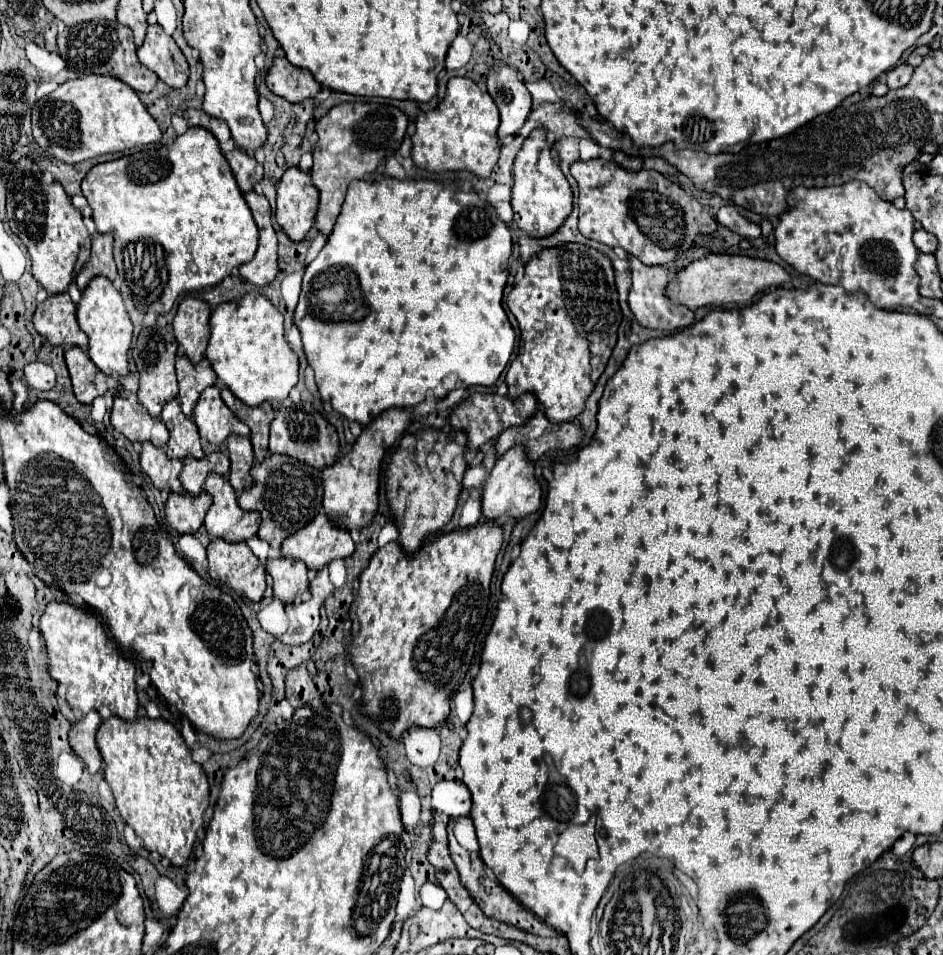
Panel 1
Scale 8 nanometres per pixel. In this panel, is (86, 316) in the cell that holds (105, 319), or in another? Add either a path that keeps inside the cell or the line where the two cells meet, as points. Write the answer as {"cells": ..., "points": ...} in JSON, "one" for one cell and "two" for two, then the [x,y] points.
{"cells":"one","points":[[84,322]]}

